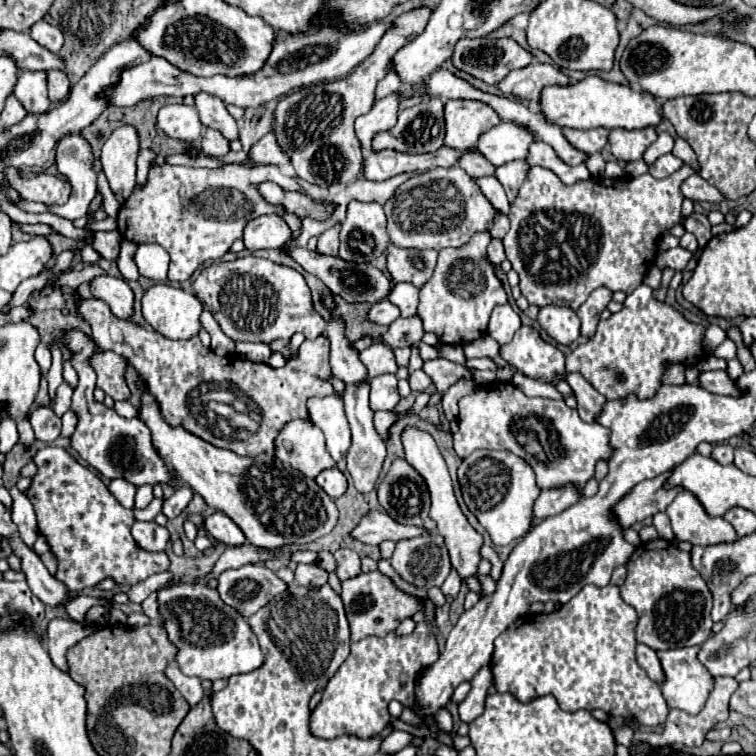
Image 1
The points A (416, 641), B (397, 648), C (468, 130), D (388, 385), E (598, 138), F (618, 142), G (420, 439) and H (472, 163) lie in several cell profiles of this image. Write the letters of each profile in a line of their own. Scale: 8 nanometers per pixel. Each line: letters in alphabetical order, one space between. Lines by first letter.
A B
C
D
E
F
G
H

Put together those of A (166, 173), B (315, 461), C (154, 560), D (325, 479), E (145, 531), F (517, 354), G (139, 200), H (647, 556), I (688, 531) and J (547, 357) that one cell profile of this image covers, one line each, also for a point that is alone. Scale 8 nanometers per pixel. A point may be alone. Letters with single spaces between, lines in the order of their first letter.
A G
B
C
D
E
F J
H
I

